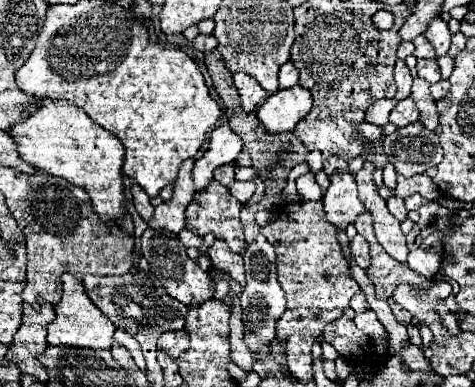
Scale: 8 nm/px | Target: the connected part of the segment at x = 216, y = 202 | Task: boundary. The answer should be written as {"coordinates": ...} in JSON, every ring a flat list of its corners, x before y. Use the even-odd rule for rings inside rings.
{"coordinates":[[212,181,202,195,196,195,186,209,186,229,206,235,214,233,218,239,224,239,234,253,240,253,244,243,244,231,240,225,242,203,234,199,218,181]]}

